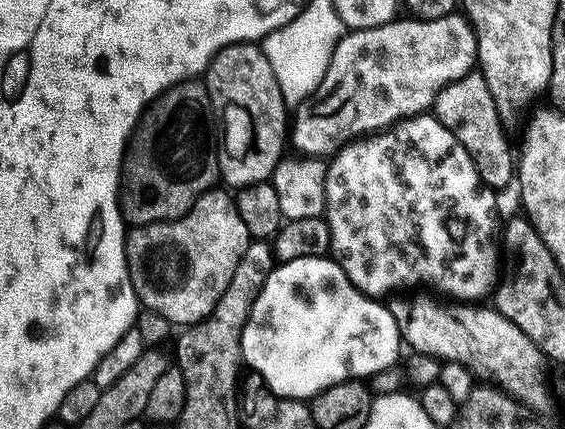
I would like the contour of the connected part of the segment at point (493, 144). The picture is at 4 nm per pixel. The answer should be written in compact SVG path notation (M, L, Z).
M471 73L448 84L435 97L432 114L464 145L485 186L499 189L515 182L516 155L512 147L510 151L510 143L502 132L504 120L498 115L496 101L492 101L492 93L481 73Z

